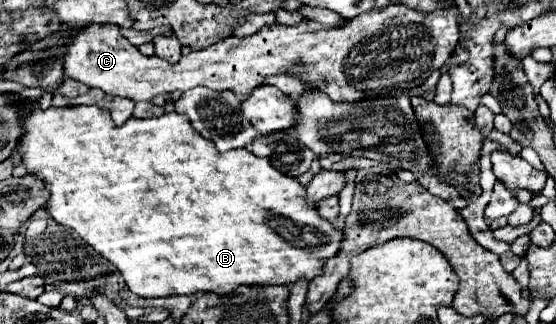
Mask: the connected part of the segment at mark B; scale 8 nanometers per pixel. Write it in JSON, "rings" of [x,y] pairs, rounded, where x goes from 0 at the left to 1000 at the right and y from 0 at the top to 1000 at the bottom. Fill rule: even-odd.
{"rings":[[[68,315],[43,327],[43,420],[32,444],[36,488],[47,506],[50,531],[72,543],[72,556],[83,562],[83,580],[94,593],[86,617],[86,660],[112,698],[129,704],[151,735],[176,784],[183,784],[191,802],[198,802],[209,833],[227,858],[230,889],[255,914],[255,920],[288,920],[288,914],[309,914],[309,907],[353,907],[353,901],[381,901],[388,914],[410,914],[428,883],[486,883],[486,877],[507,877],[522,883],[536,864],[558,870],[565,852],[579,840],[583,802],[597,796],[612,778],[612,747],[619,735],[615,710],[601,704],[597,685],[583,679],[568,630],[550,617],[550,580],[522,543],[511,543],[496,519],[489,519],[486,494],[464,488],[446,463],[410,463],[392,469],[381,432],[363,426],[338,377],[338,358],[331,352],[295,352],[288,364],[266,364],[248,370],[234,364],[227,383],[209,389],[198,370],[198,352],[191,340],[180,340],[176,327],[119,327],[119,333],[86,333],[72,340]]]}

